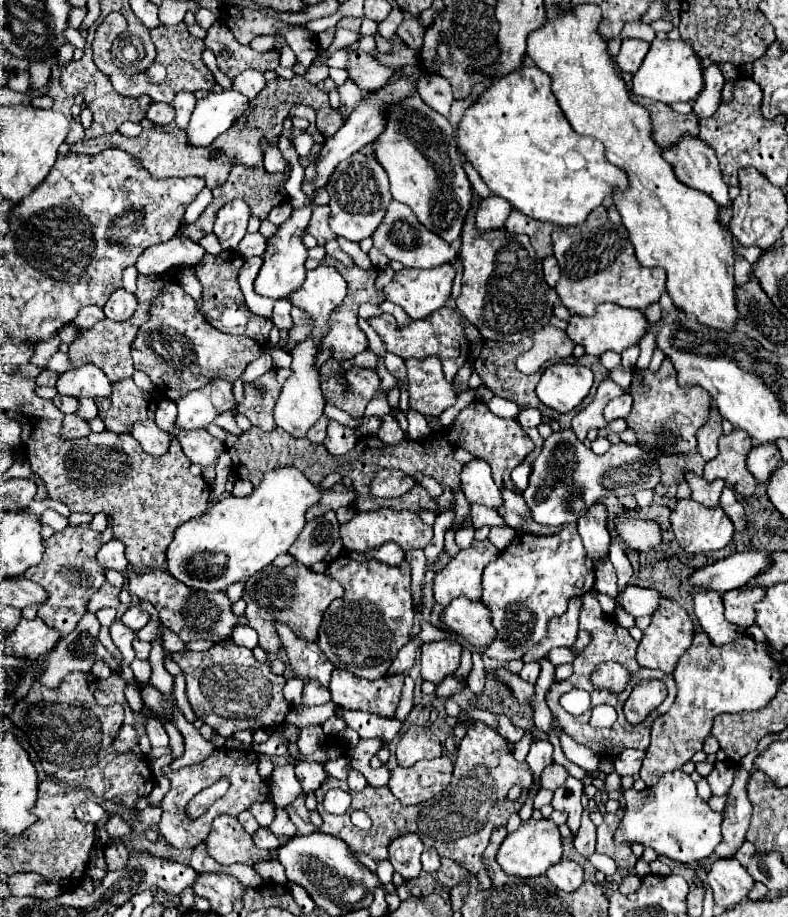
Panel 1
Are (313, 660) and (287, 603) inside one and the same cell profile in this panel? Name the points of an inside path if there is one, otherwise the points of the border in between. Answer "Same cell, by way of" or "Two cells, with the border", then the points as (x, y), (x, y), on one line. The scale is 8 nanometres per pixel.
Two cells, with the border (284, 650), (283, 641), (280, 641), (280, 636), (275, 628), (276, 623), (286, 624), (299, 638), (305, 639), (307, 642), (317, 641)

